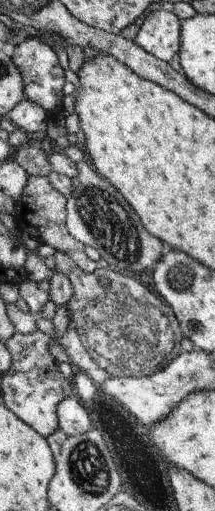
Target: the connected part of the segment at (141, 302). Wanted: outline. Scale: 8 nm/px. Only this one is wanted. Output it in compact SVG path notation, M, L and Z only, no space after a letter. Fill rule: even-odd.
M56 252L49 262L53 270L64 272L71 281L73 296L67 303L70 319L71 315L80 317L74 319L80 327L80 339L84 347L88 347L88 355L92 355L96 365L104 367L108 375L147 378L183 351L180 341L185 335L171 307L160 295L150 293L131 275L124 277L110 267L96 268L92 273L86 273L64 252ZM102 275L108 277L108 287L100 287L98 284ZM134 313L138 313L138 319L134 319Z

